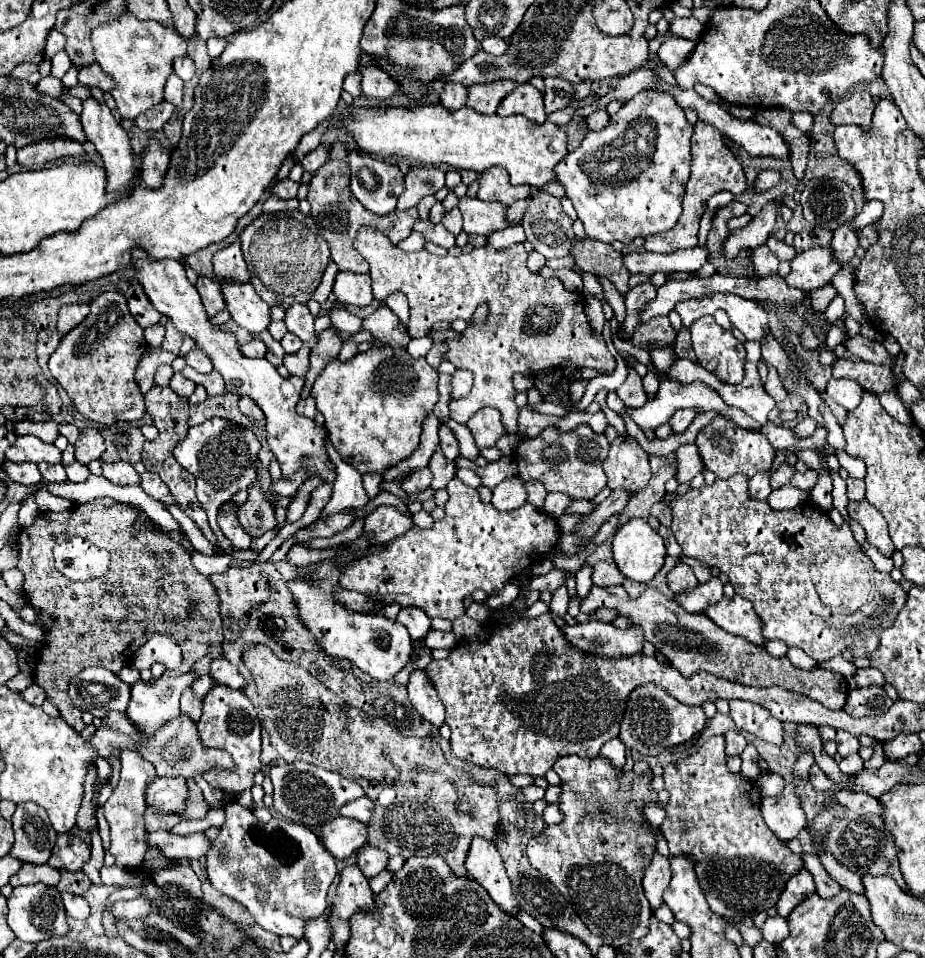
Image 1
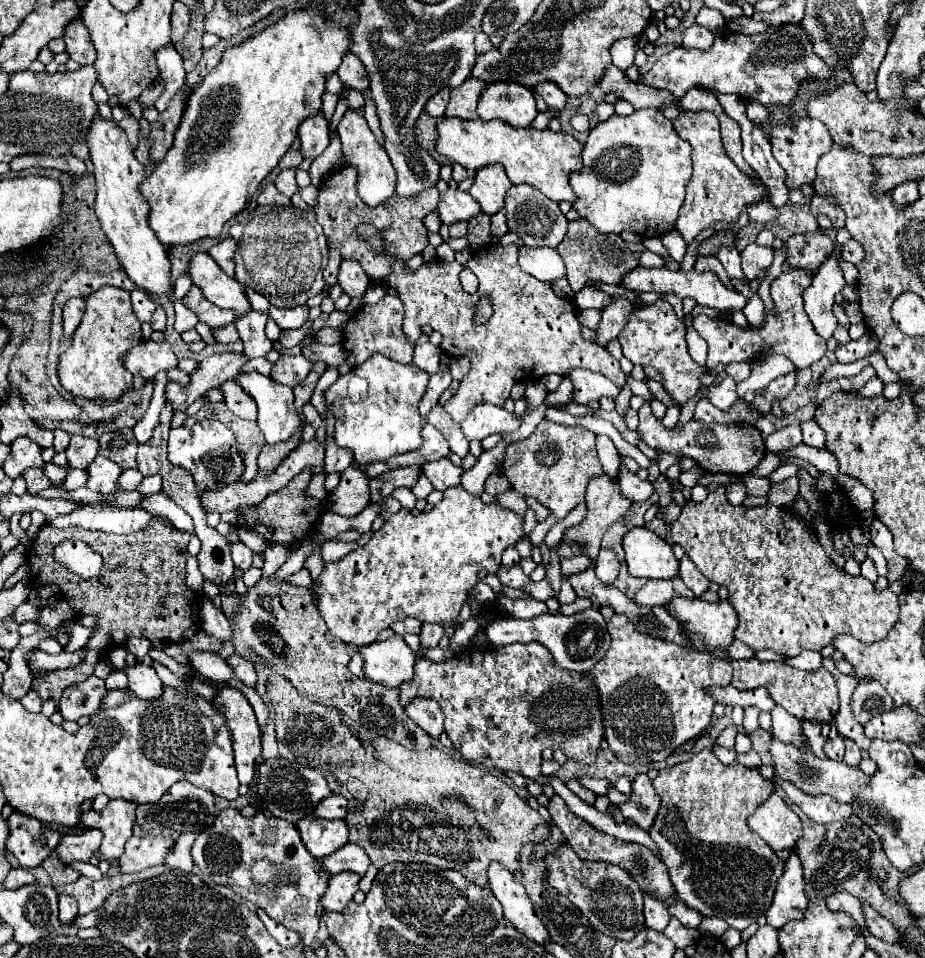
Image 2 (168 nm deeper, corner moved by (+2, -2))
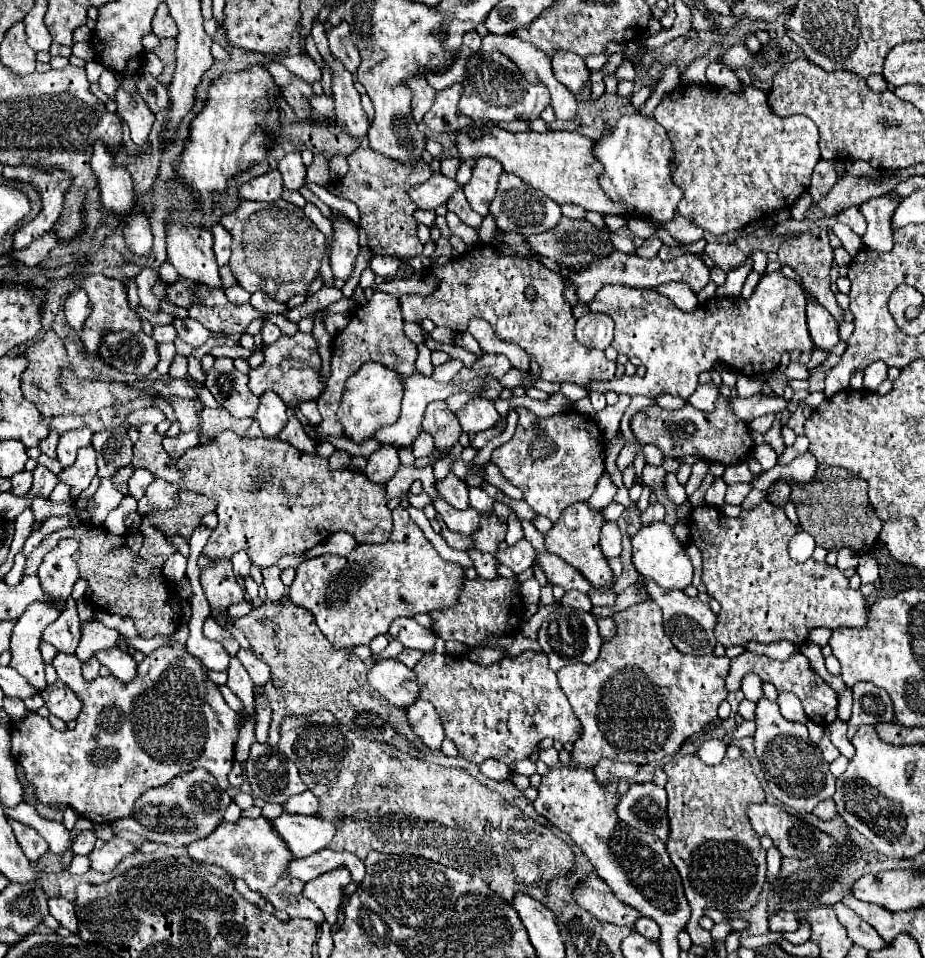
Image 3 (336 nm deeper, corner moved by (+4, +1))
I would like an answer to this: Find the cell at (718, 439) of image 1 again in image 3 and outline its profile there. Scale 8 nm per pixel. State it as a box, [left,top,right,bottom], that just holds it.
[630,397,756,467]

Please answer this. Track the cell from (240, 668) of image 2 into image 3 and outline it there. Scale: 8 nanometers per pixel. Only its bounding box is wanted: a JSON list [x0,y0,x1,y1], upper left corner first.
[236,649,270,685]

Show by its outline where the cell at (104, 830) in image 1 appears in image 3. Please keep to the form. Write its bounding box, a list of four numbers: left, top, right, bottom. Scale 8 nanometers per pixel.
[68,855,90,875]

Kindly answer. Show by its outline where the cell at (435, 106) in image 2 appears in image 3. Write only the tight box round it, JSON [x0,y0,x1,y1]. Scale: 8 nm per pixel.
[408,77,436,123]

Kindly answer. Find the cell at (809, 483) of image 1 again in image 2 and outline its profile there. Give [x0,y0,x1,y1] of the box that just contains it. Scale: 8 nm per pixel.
[766,476,798,508]

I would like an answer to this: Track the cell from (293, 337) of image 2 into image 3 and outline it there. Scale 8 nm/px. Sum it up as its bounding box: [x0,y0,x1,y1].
[262,323,280,343]

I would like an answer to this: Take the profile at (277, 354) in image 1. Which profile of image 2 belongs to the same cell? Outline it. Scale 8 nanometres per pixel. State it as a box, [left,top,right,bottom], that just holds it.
[236,310,272,358]

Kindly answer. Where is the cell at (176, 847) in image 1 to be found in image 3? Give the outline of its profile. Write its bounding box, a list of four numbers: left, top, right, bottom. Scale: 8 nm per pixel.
[88,837,140,873]

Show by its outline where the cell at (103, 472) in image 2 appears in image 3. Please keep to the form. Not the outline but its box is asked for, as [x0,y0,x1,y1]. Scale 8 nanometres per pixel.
[60,447,96,497]

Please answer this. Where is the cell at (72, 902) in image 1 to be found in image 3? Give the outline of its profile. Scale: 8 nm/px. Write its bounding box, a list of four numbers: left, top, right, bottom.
[48,897,78,933]

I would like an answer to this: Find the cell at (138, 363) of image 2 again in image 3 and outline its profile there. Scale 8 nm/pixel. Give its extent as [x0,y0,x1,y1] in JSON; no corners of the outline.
[100,331,160,375]

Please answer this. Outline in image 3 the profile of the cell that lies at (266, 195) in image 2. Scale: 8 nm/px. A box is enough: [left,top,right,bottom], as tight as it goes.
[240,169,282,201]

